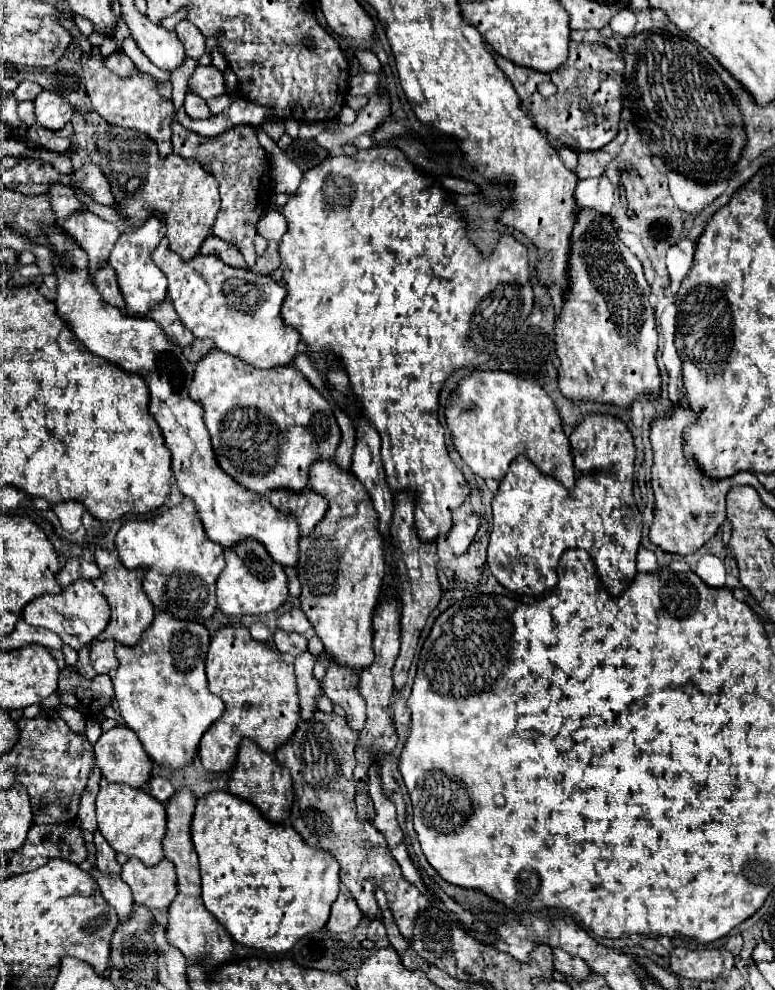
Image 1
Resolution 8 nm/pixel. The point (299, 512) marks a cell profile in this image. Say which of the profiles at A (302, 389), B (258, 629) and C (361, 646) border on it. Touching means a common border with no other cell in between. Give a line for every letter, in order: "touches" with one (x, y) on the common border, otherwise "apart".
A: touches (300, 490)
B: apart
C: touches (325, 511)

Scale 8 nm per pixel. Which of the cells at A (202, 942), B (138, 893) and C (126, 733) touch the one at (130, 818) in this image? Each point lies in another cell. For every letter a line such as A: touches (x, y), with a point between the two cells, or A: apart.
A: touches (164, 832)
B: touches (143, 862)
C: touches (121, 782)

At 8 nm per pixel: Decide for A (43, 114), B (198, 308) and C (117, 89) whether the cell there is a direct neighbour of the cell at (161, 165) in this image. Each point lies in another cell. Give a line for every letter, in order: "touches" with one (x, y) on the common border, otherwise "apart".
A: apart
B: touches (179, 254)
C: touches (144, 133)

